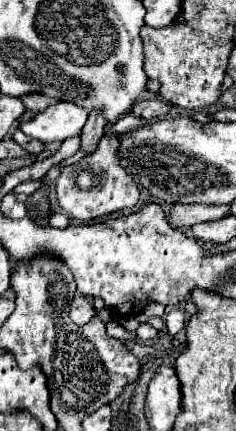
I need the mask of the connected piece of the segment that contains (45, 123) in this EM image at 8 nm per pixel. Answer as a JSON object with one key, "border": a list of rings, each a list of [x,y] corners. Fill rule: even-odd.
{"border":[[[57,102],[55,106],[49,106],[41,114],[37,114],[33,120],[21,122],[19,128],[41,142],[63,142],[75,134],[81,132],[81,128],[87,122],[89,112],[73,102]]]}

